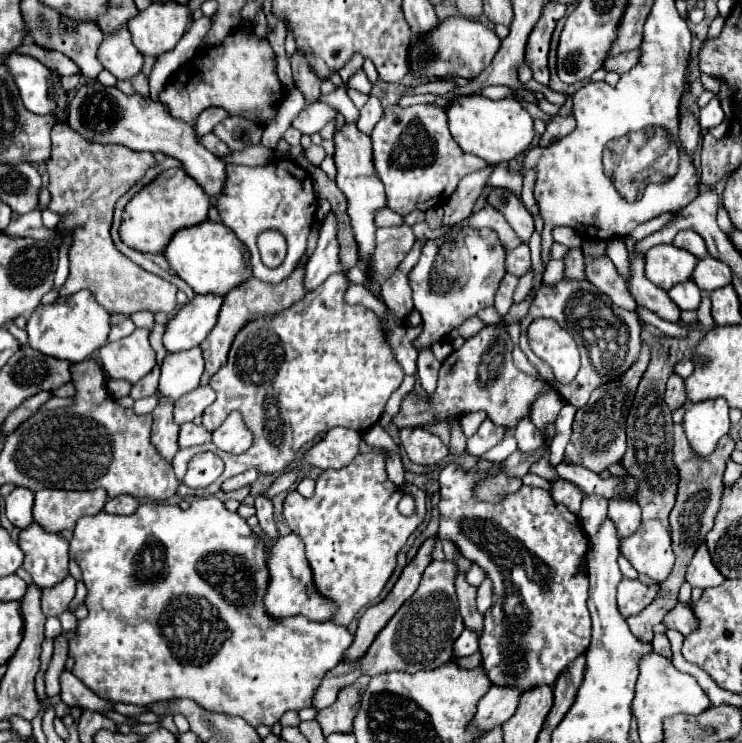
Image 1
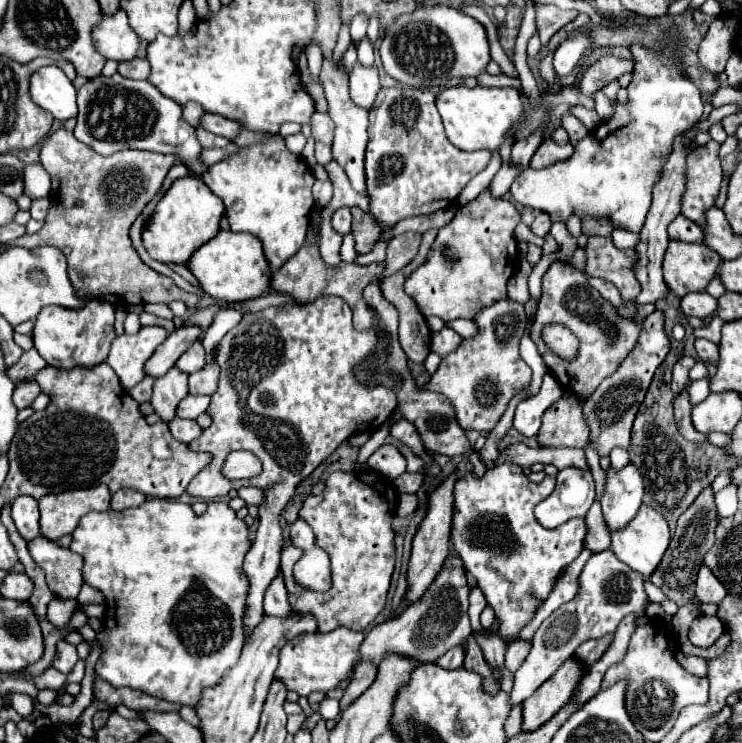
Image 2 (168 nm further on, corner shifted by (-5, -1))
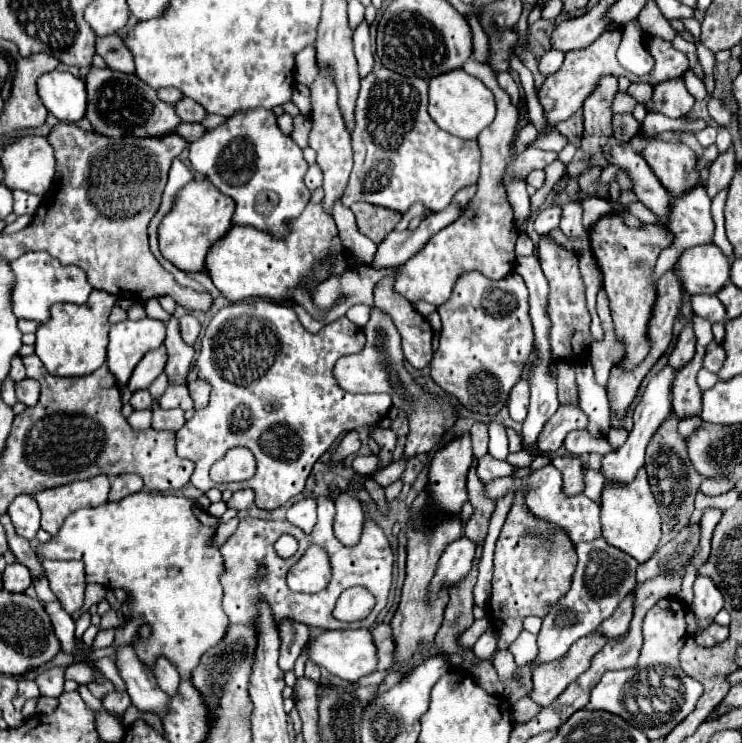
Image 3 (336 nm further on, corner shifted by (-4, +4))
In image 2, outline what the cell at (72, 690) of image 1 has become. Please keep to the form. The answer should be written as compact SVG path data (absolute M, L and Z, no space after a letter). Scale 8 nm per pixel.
M62 639L62 641L58 641L58 645L56 645L56 657L54 657L52 667L54 667L56 671L60 671L60 673L68 675L68 673L74 669L76 661L78 661L76 647L74 647L74 645L70 645L70 643L66 643L64 639Z

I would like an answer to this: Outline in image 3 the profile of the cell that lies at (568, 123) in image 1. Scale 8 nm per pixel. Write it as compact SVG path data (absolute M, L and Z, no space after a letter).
M529 148L529 150L525 150L517 158L515 164L511 164L509 168L505 168L501 186L505 188L507 182L511 182L511 178L523 178L523 180L527 180L527 176L529 176L531 170L537 170L537 168L543 170L553 160L557 160L557 154L551 154L551 152L545 152L545 150L539 150L539 148Z

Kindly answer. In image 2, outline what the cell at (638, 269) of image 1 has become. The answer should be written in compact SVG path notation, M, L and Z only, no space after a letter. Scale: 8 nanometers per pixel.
M678 135L674 139L674 151L672 151L668 163L664 165L664 175L654 187L652 207L650 207L646 221L644 221L644 227L640 231L640 241L634 247L636 257L638 257L636 267L634 267L634 275L642 285L642 291L636 297L638 303L656 303L658 299L666 299L666 295L668 295L668 287L662 279L662 257L664 257L664 251L666 251L668 241L670 241L666 229L672 223L672 219L676 219L676 215L680 215L680 199L684 195L684 171L686 171L688 151L690 151L690 147L686 145L686 139L682 135Z

